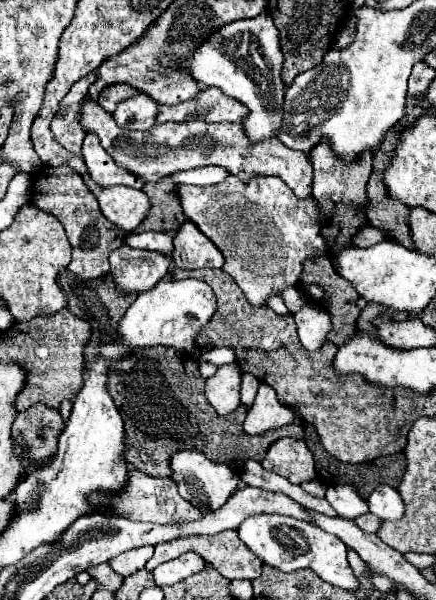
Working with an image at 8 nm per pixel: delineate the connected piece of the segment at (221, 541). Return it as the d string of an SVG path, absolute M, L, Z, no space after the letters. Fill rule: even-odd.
M225 530L219 534L212 536L185 536L185 538L177 538L177 540L169 540L169 542L159 543L154 546L154 555L145 565L145 569L152 571L161 563L177 558L179 554L185 552L195 552L199 554L207 564L211 564L213 568L217 568L225 578L229 580L237 580L237 578L247 578L247 580L255 580L261 576L261 566L263 562L241 542L236 530Z

